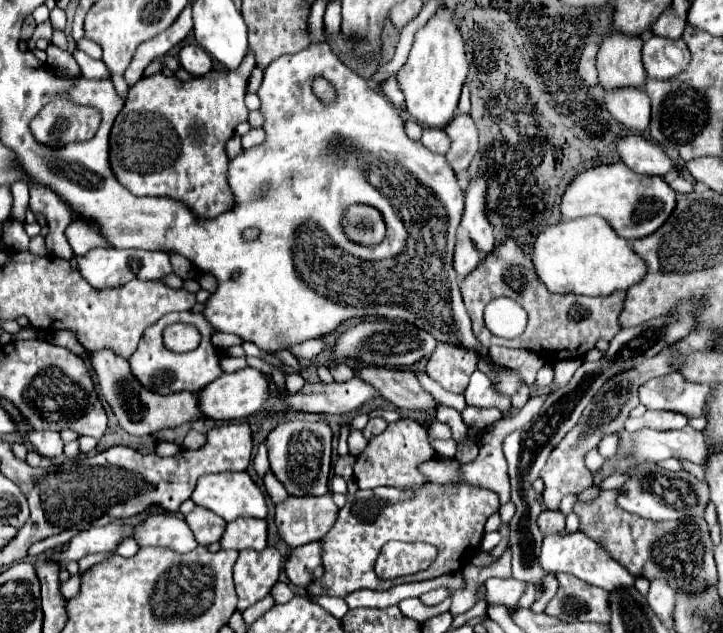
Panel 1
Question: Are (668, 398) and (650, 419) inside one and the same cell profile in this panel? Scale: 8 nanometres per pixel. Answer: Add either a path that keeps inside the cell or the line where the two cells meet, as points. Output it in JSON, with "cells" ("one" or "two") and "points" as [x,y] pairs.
{"cells":"two","points":[[647,409],[652,409],[653,411],[681,412],[683,415],[686,415],[690,419]]}

